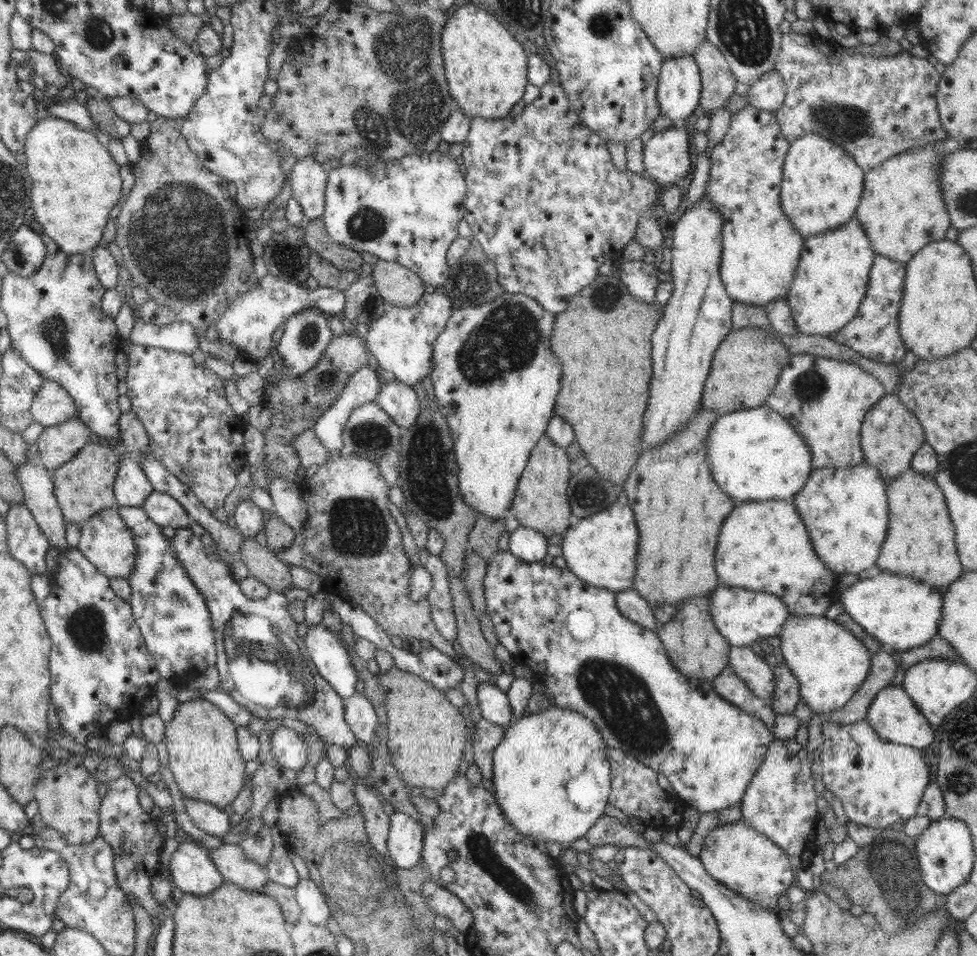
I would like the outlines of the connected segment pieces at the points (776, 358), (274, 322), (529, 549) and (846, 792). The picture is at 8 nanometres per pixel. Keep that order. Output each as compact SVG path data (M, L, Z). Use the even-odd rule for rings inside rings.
M731 330L714 351L708 378L703 386L700 407L723 415L764 404L766 397L774 390L778 375L786 366L790 355L774 330Z
M268 273L253 290L243 292L222 314L222 317L212 323L218 332L218 340L226 341L239 348L239 357L258 362L270 354L277 343L272 341L272 334L276 328L283 326L288 318L303 309L315 309L321 314L340 316L345 308L344 291L318 287L317 289L303 289L295 280L285 281Z
M519 525L509 533L509 551L526 562L549 560L547 538L534 527Z
M866 720L854 724L823 722L822 738L824 742L817 752L822 782L842 802L849 821L887 829L916 815L930 784L921 749L880 738Z

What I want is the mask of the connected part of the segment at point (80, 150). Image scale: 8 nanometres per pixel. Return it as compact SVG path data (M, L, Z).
M48 116L38 119L26 135L23 151L28 158L28 174L32 180L32 208L36 222L44 228L44 234L56 242L58 250L68 254L91 253L103 240L104 228L110 210L122 196L120 168L108 149L98 141L96 135L82 130L73 122Z

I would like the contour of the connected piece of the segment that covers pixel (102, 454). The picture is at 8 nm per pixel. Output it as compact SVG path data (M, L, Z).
M93 438L74 458L53 470L54 496L66 523L72 522L81 528L95 514L117 505L113 486L123 457L114 445Z

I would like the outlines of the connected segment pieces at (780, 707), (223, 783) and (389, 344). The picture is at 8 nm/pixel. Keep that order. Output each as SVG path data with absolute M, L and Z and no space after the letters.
M786 664L779 665L774 669L774 698L768 702L775 714L790 715L796 709L796 704L800 699L800 683L792 675L792 671L786 667Z
M205 699L178 703L173 718L166 723L163 742L168 752L168 768L186 798L224 808L242 792L246 760L239 751L237 728L216 705Z
M424 293L412 307L391 306L382 318L367 328L365 346L376 357L383 370L393 372L398 381L413 386L431 373L433 344L444 330L454 308L446 294Z

